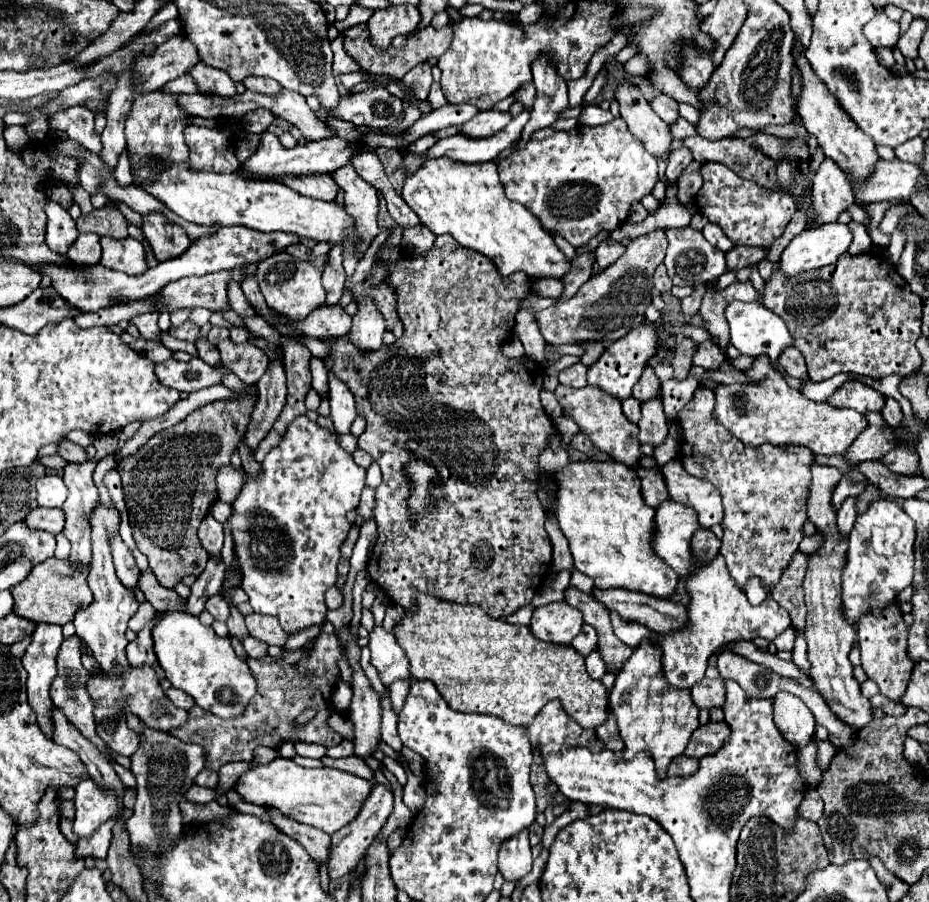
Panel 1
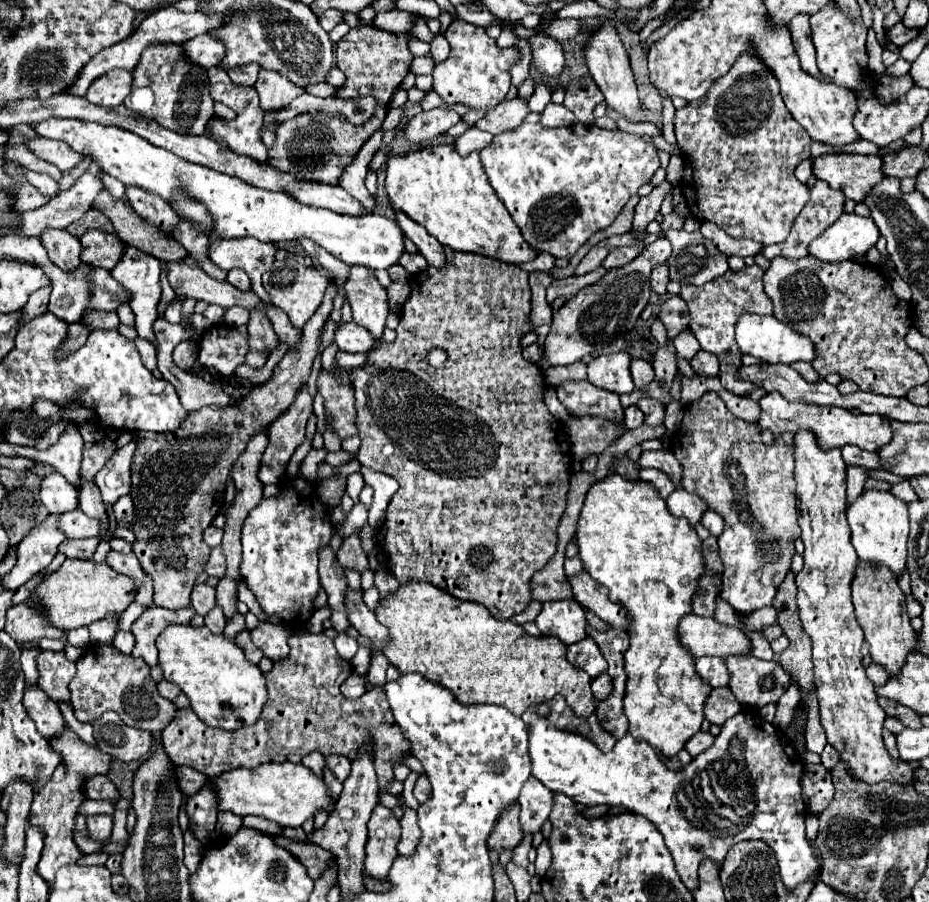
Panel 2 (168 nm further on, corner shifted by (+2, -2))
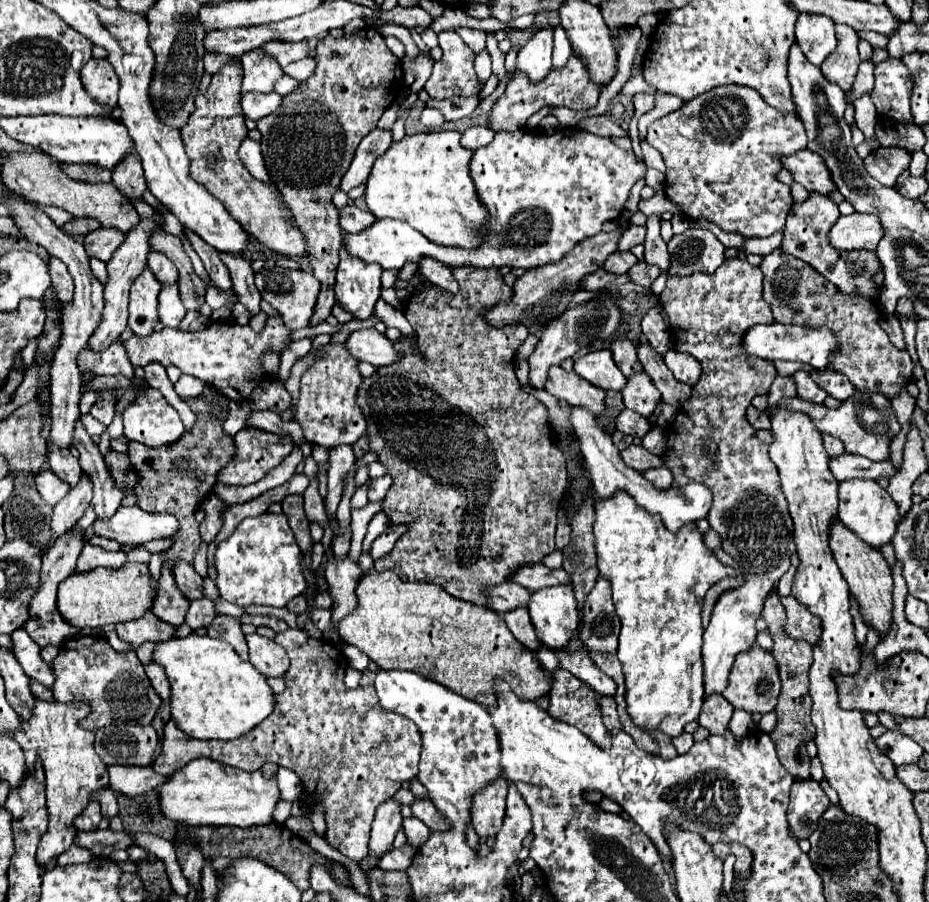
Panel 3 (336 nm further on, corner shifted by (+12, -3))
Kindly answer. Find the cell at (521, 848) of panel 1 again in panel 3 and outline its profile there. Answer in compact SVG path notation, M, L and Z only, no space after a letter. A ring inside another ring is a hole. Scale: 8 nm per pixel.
M497 778L485 786L485 790L473 794L471 802L471 824L481 838L495 836L503 824L505 816L505 796L507 796L507 780Z

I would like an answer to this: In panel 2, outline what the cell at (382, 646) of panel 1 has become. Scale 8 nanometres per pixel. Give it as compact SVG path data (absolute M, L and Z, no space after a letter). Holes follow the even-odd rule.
M349 589L345 603L349 609L351 625L359 631L359 635L363 635L371 641L373 651L383 651L383 645L387 645L387 641L389 641L389 629L385 629L377 621L377 617L367 609L367 605L363 603L363 593Z

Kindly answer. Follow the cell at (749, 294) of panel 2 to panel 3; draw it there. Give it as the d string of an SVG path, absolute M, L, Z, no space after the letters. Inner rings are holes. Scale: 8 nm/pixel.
M729 258L725 260L717 272L713 274L691 274L685 278L667 276L667 288L659 296L663 310L669 316L669 324L675 338L675 350L687 352L695 360L701 362L701 378L695 384L689 400L685 400L675 420L667 426L667 452L663 454L663 462L671 468L675 480L673 486L681 488L689 482L703 482L713 492L713 508L707 516L711 528L719 532L723 538L723 550L729 552L735 562L741 566L745 574L745 584L735 590L725 592L715 604L709 626L705 628L705 644L703 644L703 668L705 668L705 696L721 694L727 686L729 670L739 652L749 650L755 644L757 628L755 622L761 616L763 602L769 590L779 582L779 578L789 570L789 558L795 554L793 542L793 522L787 510L787 500L781 490L779 474L775 464L771 462L767 450L773 442L769 430L755 430L747 422L747 408L751 400L759 394L767 394L771 382L777 376L775 364L765 362L757 356L745 354L741 346L741 338L745 330L755 324L773 324L771 306L763 300L763 274L759 266L751 266L747 260Z

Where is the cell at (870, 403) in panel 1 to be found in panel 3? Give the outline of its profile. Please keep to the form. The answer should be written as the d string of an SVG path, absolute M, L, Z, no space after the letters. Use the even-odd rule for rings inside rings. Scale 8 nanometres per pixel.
M825 368L825 370L819 370L819 372L813 370L813 372L811 372L811 378L813 378L829 396L833 396L833 398L837 398L837 400L841 400L841 402L855 392L855 388L853 388L853 384L849 382L849 378L845 378L843 374L835 372L835 370L831 370L831 368Z

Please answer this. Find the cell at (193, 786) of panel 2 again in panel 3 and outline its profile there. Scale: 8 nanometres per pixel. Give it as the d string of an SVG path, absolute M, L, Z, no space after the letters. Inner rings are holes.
M109 766L109 788L127 798L143 796L145 792L161 786L167 776L161 776L147 768L131 768L131 766Z

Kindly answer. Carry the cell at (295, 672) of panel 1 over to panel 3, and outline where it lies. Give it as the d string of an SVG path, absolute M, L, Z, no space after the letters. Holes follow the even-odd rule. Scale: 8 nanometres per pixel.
M303 630L279 632L275 636L275 642L281 644L289 654L291 668L285 674L287 688L283 694L277 694L277 704L273 714L243 738L229 742L221 740L205 742L189 738L175 726L175 722L169 720L163 736L163 752L155 758L153 770L157 774L171 776L173 772L187 766L195 758L213 758L215 762L223 762L247 772L259 770L265 762L275 762L277 766L289 768L299 776L303 784L303 794L301 794L303 804L323 806L327 822L327 834L325 834L327 844L351 860L363 860L365 854L369 852L367 850L369 830L377 806L395 796L395 792L401 788L403 782L411 782L417 776L417 764L421 754L421 732L407 718L381 710L373 686L363 686L363 688L359 686L355 690L349 690L345 686L343 676L347 660L337 646L329 644L327 640L307 638Z

